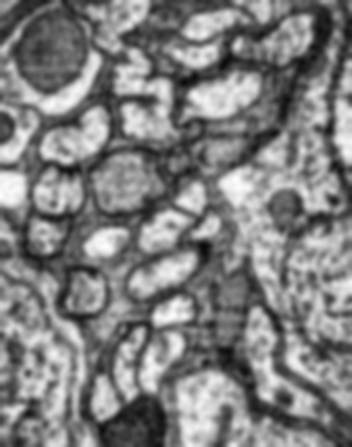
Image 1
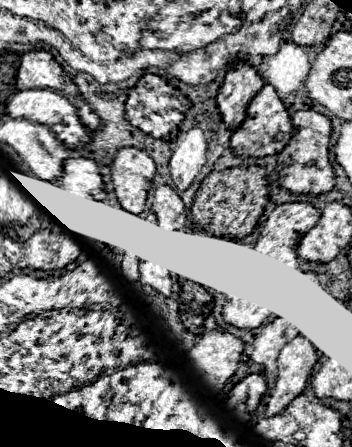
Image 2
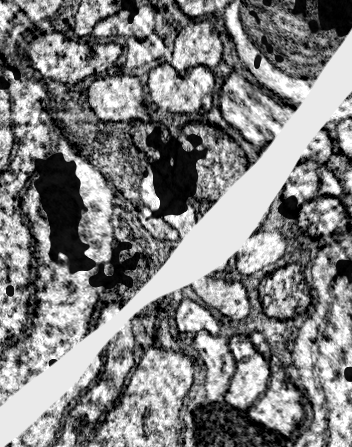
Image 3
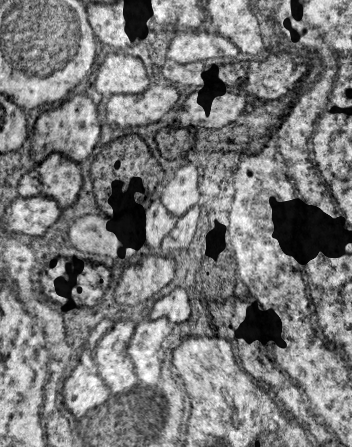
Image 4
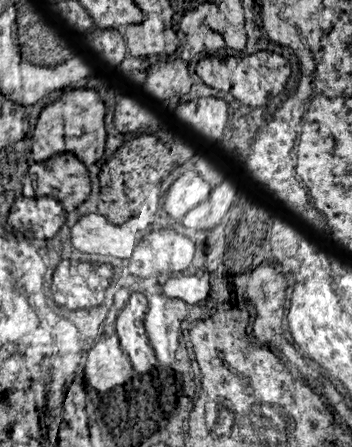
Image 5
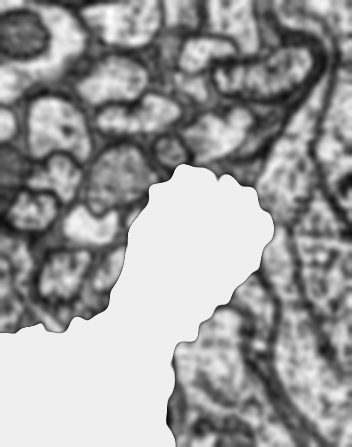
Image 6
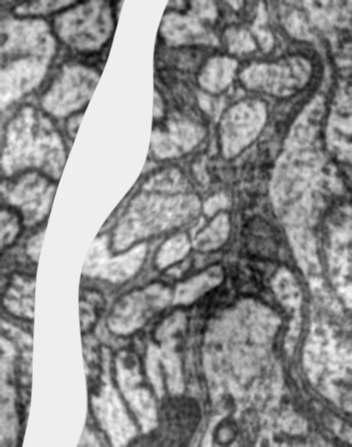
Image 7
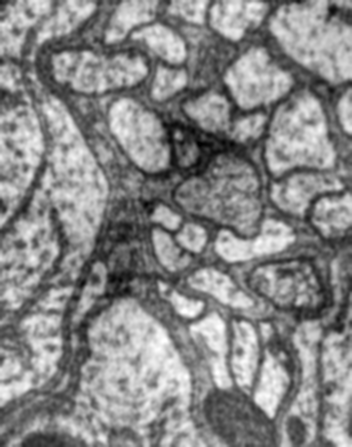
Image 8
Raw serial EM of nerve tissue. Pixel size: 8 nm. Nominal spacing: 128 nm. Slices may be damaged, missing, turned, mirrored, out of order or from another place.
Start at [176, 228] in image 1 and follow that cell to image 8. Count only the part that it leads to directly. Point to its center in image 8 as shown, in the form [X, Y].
[193, 237]

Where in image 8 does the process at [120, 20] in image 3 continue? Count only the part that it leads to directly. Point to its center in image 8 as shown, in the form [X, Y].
[170, 47]

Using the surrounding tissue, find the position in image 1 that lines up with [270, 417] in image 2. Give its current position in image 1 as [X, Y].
[255, 20]

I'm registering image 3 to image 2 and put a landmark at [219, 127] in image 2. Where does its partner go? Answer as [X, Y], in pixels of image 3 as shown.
[291, 228]

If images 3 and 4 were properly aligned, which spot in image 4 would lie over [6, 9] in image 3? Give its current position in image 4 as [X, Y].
[336, 26]

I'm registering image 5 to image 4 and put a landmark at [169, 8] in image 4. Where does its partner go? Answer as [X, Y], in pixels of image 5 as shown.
[146, 37]

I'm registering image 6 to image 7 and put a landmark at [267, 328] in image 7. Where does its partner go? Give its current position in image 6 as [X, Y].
[240, 327]

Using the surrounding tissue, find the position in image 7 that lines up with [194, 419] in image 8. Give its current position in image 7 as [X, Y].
[203, 419]

